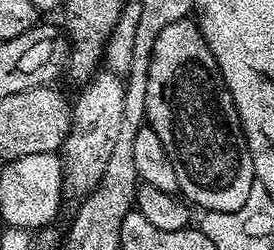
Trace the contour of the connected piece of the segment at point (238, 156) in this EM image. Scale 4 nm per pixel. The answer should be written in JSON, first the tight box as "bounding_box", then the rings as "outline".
{"bounding_box":[146,19,256,213],"outline":[[[185,19],[170,23],[168,27],[162,27],[162,31],[158,31],[158,37],[154,39],[146,83],[146,107],[147,124],[156,132],[158,139],[162,139],[162,147],[166,147],[170,163],[174,163],[180,193],[193,206],[201,205],[201,210],[204,211],[214,213],[238,211],[238,207],[246,203],[250,187],[256,181],[254,163],[248,150],[248,140],[244,138],[244,128],[240,126],[240,116],[234,107],[234,99],[224,86],[218,63],[195,20]]]}

